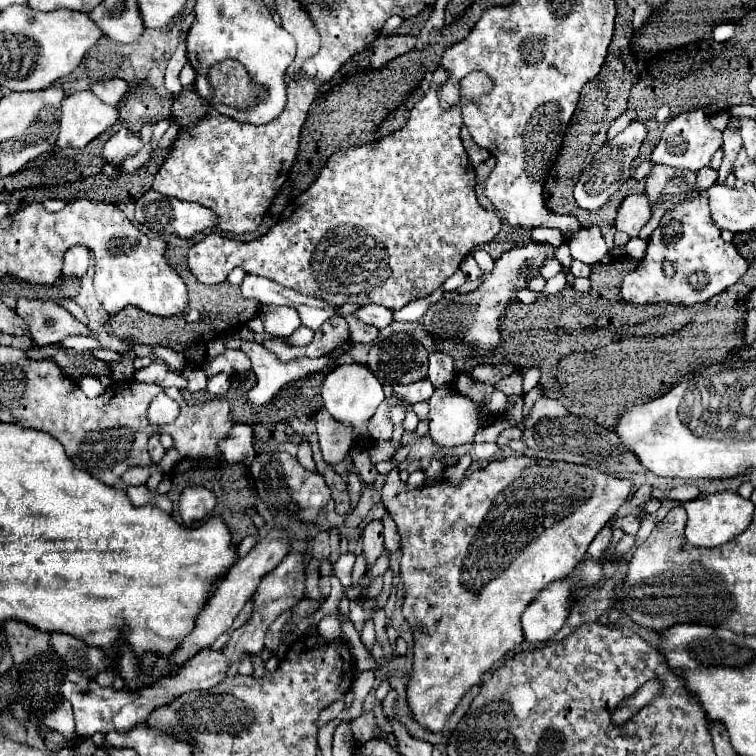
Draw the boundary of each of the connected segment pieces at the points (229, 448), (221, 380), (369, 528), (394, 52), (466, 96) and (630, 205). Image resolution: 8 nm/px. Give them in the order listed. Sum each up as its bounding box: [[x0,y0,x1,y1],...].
[[219,424,255,466],[207,372,229,396],[363,520,383,568],[369,36,415,68],[459,72,493,102],[615,194,651,238]]

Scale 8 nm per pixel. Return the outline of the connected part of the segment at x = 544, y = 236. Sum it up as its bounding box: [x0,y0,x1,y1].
[531,228,565,246]

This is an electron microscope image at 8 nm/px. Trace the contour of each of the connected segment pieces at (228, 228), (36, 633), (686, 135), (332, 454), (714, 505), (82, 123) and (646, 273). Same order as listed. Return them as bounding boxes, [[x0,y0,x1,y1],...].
[[151,80,317,234],[5,620,49,666],[651,110,723,172],[317,408,353,468],[683,490,753,546],[57,92,119,148],[621,194,747,306]]

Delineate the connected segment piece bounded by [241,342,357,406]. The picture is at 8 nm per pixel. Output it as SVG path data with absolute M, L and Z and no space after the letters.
M243 342L241 344L241 350L251 358L251 364L253 364L253 372L257 376L257 386L253 386L247 394L249 402L251 404L267 404L275 398L275 394L285 386L289 384L291 380L307 380L309 376L317 374L317 372L325 372L329 366L338 366L343 364L357 363L350 355L343 354L340 358L329 358L329 356L323 356L323 358L299 358L299 360L291 360L291 362L281 362L275 358L275 354L269 354L261 344L257 342Z

